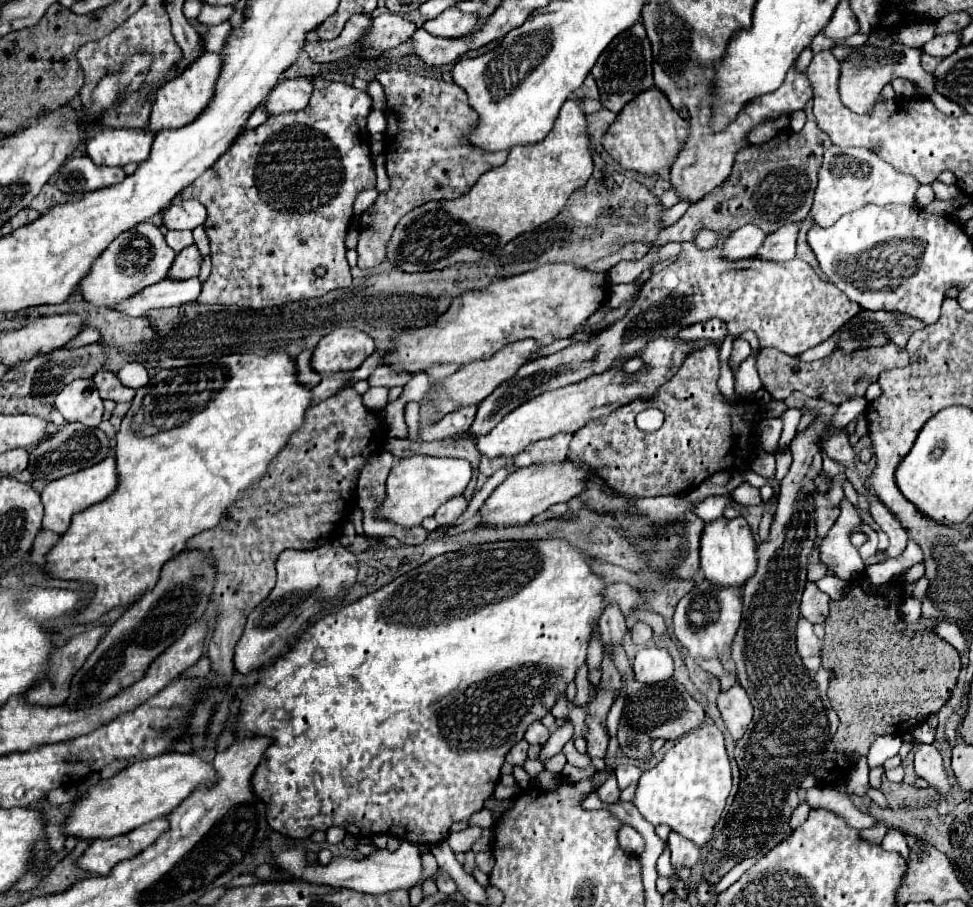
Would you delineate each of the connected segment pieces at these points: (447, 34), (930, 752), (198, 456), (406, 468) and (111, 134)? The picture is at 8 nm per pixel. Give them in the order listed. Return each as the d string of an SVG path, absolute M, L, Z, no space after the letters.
M457 5L447 7L437 19L423 23L423 29L435 37L461 39L477 31L477 13L465 13Z
M917 745L915 747L915 773L929 783L929 789L937 793L951 791L951 777L947 775L941 753L935 745Z
M277 351L265 357L227 355L225 365L229 365L229 381L225 389L221 389L221 393L217 393L209 405L205 405L205 409L193 415L187 423L147 437L133 431L133 417L141 403L133 401L125 415L115 447L117 469L121 473L117 493L113 493L109 501L101 501L101 505L85 509L85 513L77 513L67 533L61 535L47 555L47 563L51 565L49 573L53 577L97 585L93 601L77 617L79 623L95 621L115 607L129 607L145 591L153 589L163 563L175 557L189 537L213 529L221 521L223 513L235 505L239 495L265 475L271 459L289 445L291 435L303 427L305 411L313 403L313 389L299 383L297 365L289 353Z
M423 455L399 459L399 463L389 473L387 497L383 507L379 509L379 515L403 527L421 525L421 521L425 517L431 517L435 509L439 509L445 501L463 495L471 477L473 477L473 467L465 459L423 457Z
M101 129L87 141L87 155L95 165L123 167L149 157L153 133L147 129Z

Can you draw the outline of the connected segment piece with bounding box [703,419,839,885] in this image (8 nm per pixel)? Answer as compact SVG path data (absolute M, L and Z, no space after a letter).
M815 419L791 441L793 463L781 481L771 533L767 543L761 543L757 549L757 573L743 587L743 619L733 639L731 655L737 665L739 683L755 707L755 717L735 747L735 761L741 769L739 793L725 827L711 843L703 867L705 881L713 885L743 859L771 851L793 833L789 823L799 805L801 781L823 763L827 743L839 725L827 699L827 675L811 673L803 667L795 647L795 627L807 581L807 557L817 541L813 491L817 489L815 479L821 473L819 439L827 425L823 419Z

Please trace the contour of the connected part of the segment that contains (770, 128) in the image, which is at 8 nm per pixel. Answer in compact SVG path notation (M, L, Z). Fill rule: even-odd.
M779 117L775 121L769 121L769 123L763 123L763 125L757 125L751 133L749 133L749 143L765 143L769 141L771 137L775 137L781 129L785 129L789 125L789 117Z

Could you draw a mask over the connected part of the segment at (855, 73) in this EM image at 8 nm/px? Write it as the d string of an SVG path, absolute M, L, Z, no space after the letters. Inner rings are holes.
M891 43L885 49L861 45L847 57L847 61L841 63L841 79L839 79L841 101L845 107L849 107L855 113L869 113L869 109L873 107L873 101L877 101L883 85L891 83L895 77L905 77L905 79L917 83L921 87L921 93L927 97L931 97L937 91L933 75L921 67L921 49L907 47L903 43Z

